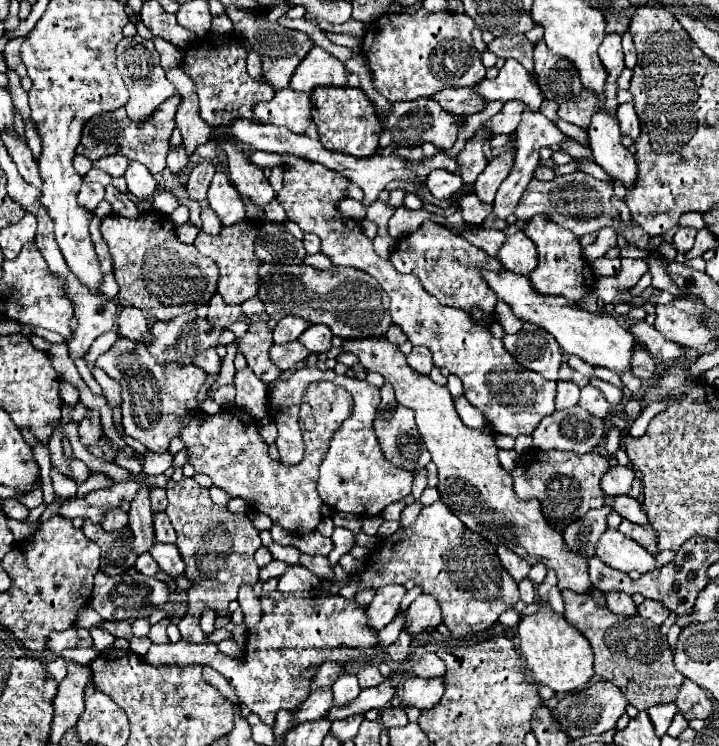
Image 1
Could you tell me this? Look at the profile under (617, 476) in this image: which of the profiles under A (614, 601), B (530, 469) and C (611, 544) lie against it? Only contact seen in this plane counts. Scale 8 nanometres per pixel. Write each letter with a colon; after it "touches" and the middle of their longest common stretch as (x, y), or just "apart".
A: apart
B: touches (600, 485)
C: apart

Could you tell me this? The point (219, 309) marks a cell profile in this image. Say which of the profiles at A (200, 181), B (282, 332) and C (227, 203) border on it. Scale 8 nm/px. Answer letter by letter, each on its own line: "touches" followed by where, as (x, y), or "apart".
A: apart
B: apart
C: apart

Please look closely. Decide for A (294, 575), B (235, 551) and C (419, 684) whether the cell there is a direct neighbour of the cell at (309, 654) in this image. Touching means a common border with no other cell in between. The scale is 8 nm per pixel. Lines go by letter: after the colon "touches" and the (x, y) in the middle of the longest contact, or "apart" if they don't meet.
A: touches (293, 591)
B: touches (199, 643)
C: apart

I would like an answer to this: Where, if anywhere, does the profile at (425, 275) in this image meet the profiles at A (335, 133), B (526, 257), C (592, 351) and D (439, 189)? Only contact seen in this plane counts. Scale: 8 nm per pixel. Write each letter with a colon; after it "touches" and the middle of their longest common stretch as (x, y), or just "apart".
A: apart
B: touches (499, 261)
C: touches (487, 280)
D: apart

